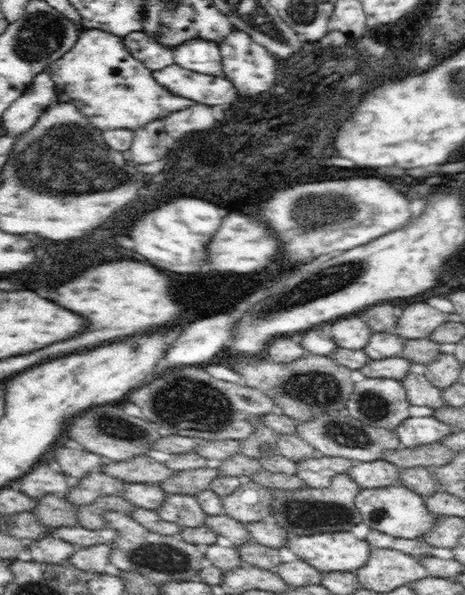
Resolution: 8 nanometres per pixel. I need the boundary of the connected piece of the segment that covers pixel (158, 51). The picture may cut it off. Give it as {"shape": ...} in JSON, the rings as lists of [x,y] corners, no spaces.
{"shape":[[[144,31],[127,34],[122,41],[129,54],[141,61],[149,70],[161,70],[173,64],[173,49],[159,44]]]}

